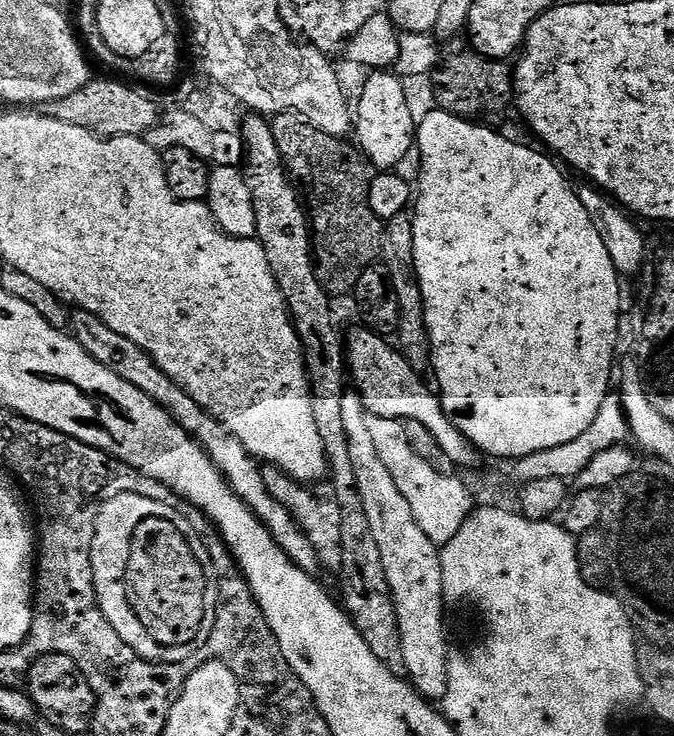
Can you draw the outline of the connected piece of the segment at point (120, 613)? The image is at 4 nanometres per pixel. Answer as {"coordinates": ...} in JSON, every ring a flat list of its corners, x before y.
{"coordinates":[[140,490,129,491,117,491,110,500,102,502,98,507,96,521,93,523,94,534,91,556,98,606,112,624,114,630,118,632,121,643,125,647,136,648,144,654,142,656,147,661,184,664,190,661,188,659,196,651,195,645,166,647,164,644,158,643,153,634,149,632,146,623,139,616,123,578,122,567,125,567,127,563,127,556,132,549,136,533,144,523,147,523,149,516,158,514,158,510,164,507,158,498,144,495]]}

